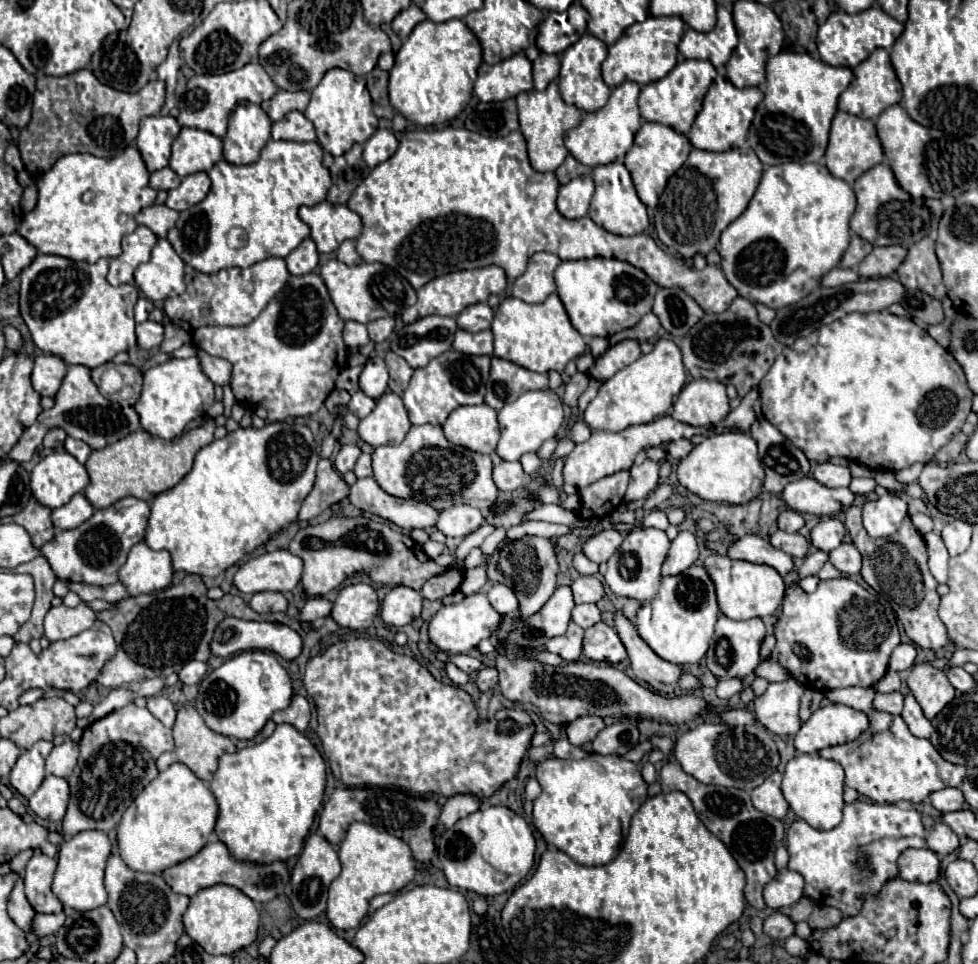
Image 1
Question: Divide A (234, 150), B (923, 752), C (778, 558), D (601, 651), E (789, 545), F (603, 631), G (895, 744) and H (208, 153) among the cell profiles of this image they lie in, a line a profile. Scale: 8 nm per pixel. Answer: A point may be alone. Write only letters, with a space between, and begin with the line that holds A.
A
B G
C
D F
E
H

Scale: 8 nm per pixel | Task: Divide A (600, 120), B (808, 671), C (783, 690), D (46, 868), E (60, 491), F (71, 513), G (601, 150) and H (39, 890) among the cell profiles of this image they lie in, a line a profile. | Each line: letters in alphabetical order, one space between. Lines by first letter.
A G
B
C
D H
E
F

